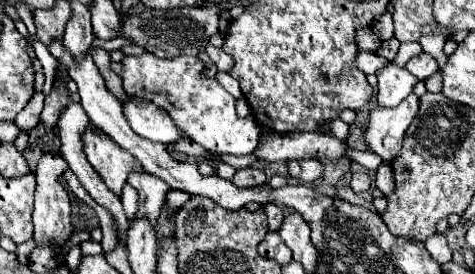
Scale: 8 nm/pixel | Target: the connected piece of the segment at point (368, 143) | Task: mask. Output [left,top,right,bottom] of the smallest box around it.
[363,95,419,163]

